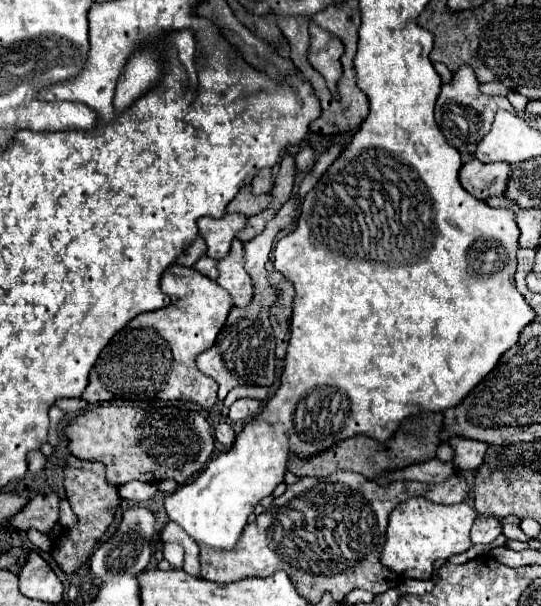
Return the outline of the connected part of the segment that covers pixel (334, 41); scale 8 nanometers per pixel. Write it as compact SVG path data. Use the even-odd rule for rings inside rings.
M317 25L309 27L309 31L311 31L309 63L325 77L325 81L329 83L329 89L335 93L337 79L341 77L339 57L343 55L343 43L335 35L319 29Z

